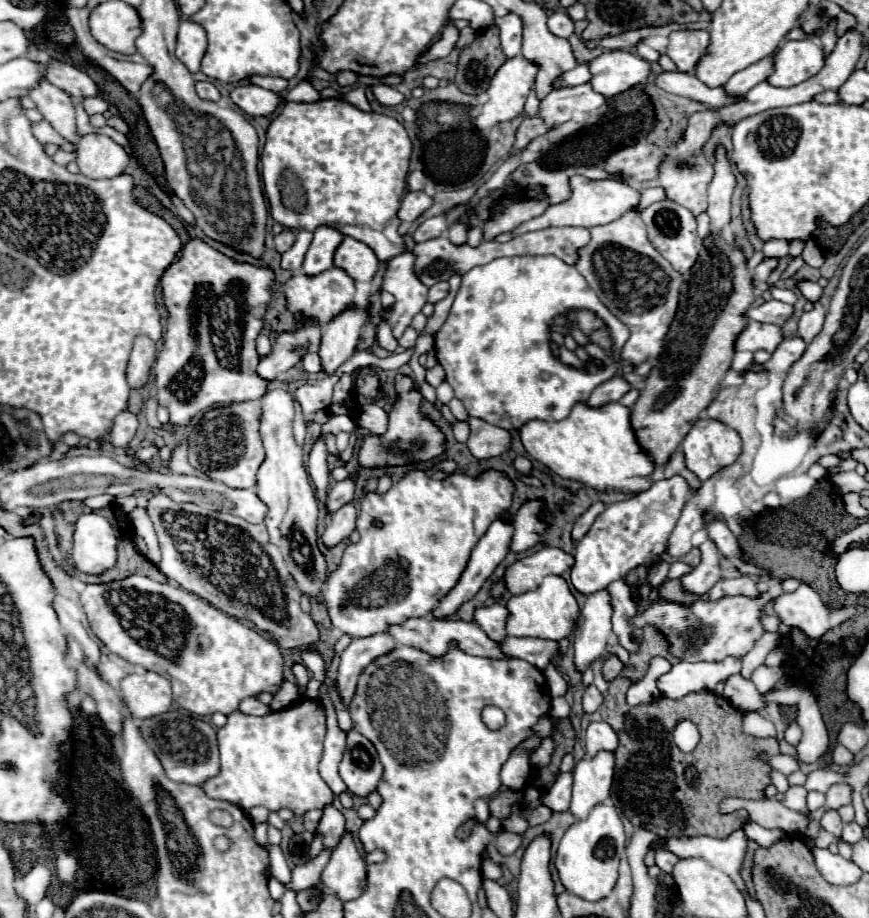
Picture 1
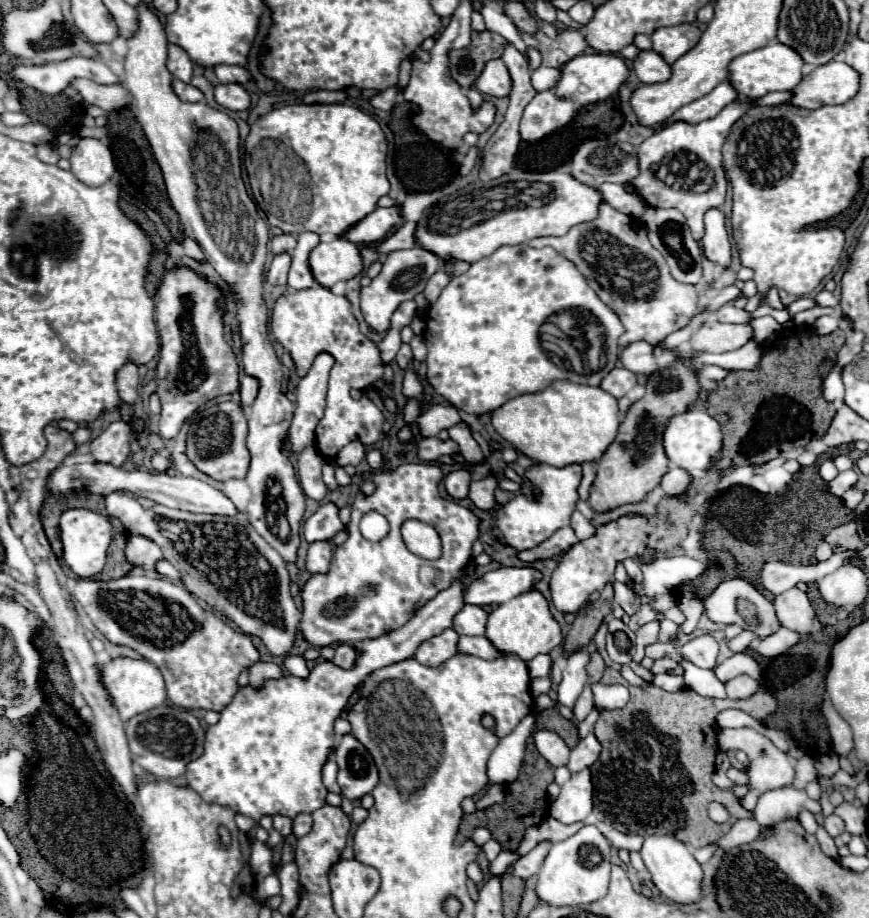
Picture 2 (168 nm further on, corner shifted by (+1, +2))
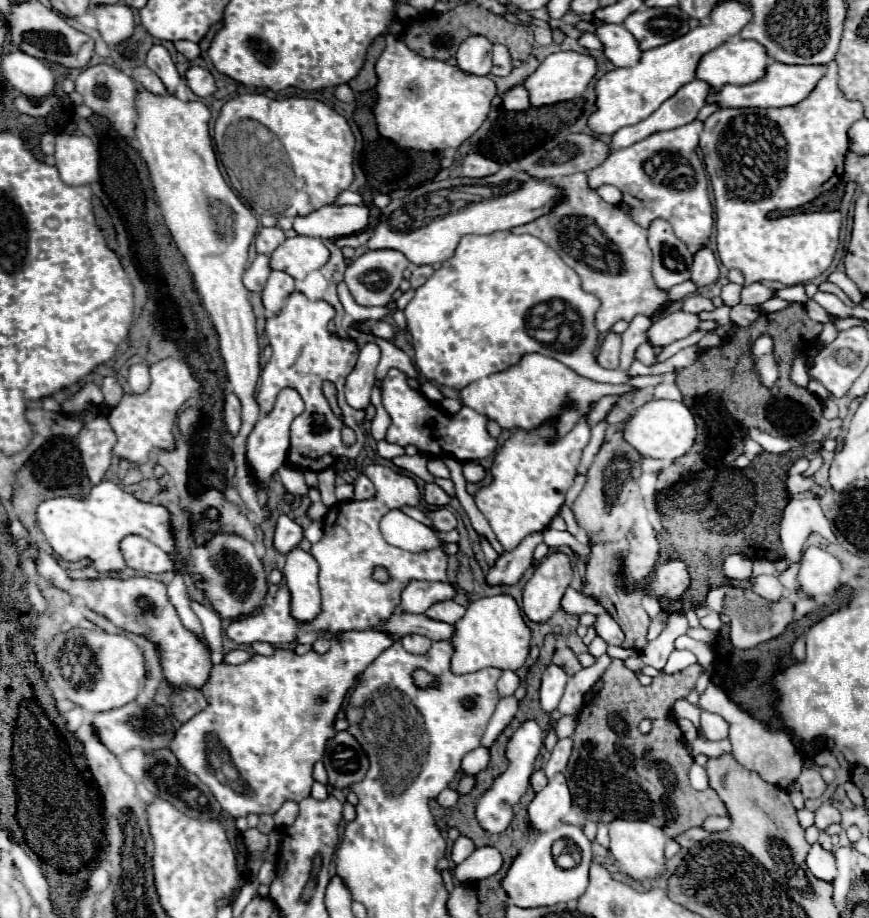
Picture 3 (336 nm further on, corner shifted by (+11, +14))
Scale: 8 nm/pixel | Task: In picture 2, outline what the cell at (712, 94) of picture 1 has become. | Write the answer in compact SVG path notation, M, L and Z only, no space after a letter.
M641 51L633 61L633 71L641 83L665 83L671 79L671 67L655 51Z

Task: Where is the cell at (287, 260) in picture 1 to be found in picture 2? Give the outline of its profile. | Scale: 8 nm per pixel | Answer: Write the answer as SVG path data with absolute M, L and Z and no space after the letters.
M287 253L275 255L275 259L273 259L273 263L271 263L269 271L267 271L269 283L271 285L285 285L289 267L291 267L291 255L287 255Z

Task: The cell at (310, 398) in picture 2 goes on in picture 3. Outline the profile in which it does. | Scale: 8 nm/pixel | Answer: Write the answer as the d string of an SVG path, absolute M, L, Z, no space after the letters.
M283 389L277 397L273 413L269 413L269 417L259 417L259 421L251 429L251 433L247 437L245 459L247 459L247 465L253 475L253 487L257 491L263 491L265 483L271 479L271 475L283 465L285 453L289 449L289 425L291 425L293 417L303 413L303 409L305 409L305 403L301 401L301 397L297 397L297 393L293 393L293 389Z

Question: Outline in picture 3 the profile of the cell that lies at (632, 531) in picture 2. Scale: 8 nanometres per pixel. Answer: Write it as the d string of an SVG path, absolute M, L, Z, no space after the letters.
M567 553L545 557L523 589L523 615L533 623L545 623L559 609L561 597L571 583L573 563Z

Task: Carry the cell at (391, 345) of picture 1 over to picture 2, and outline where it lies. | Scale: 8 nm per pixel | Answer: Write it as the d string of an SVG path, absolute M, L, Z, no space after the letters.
M411 247L411 249L401 249L395 253L389 253L383 271L371 281L369 287L361 289L361 311L367 321L367 325L379 333L389 329L389 319L393 311L399 307L399 303L413 299L417 293L421 293L427 285L427 279L439 269L441 261L433 251L427 251L423 247Z

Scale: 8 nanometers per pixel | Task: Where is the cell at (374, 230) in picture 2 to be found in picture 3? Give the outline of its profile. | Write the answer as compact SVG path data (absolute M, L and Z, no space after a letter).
M323 205L307 215L293 217L293 231L297 235L311 235L323 239L337 239L349 233L359 233L369 223L369 209L363 205L331 207Z

